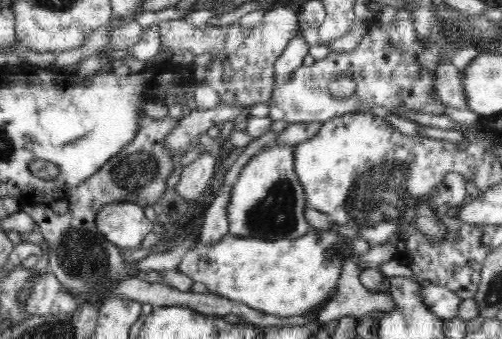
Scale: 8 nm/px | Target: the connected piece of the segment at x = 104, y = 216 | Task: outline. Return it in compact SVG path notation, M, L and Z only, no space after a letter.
M130 202L109 203L96 213L96 228L119 248L138 248L154 224L144 216L142 208Z

